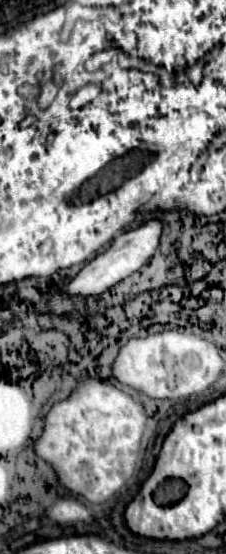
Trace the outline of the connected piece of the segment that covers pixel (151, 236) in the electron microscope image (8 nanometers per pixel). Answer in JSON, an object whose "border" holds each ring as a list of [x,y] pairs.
{"border":[[[149,218],[149,220],[141,222],[137,228],[125,230],[123,234],[119,234],[111,242],[109,250],[105,250],[103,254],[95,256],[91,262],[87,262],[79,270],[79,274],[67,284],[65,292],[73,294],[73,296],[89,296],[89,294],[101,294],[101,292],[109,290],[111,286],[115,286],[117,282],[121,282],[123,278],[127,278],[129,274],[137,272],[153,256],[153,252],[159,246],[161,232],[163,232],[163,222],[159,218]]]}

